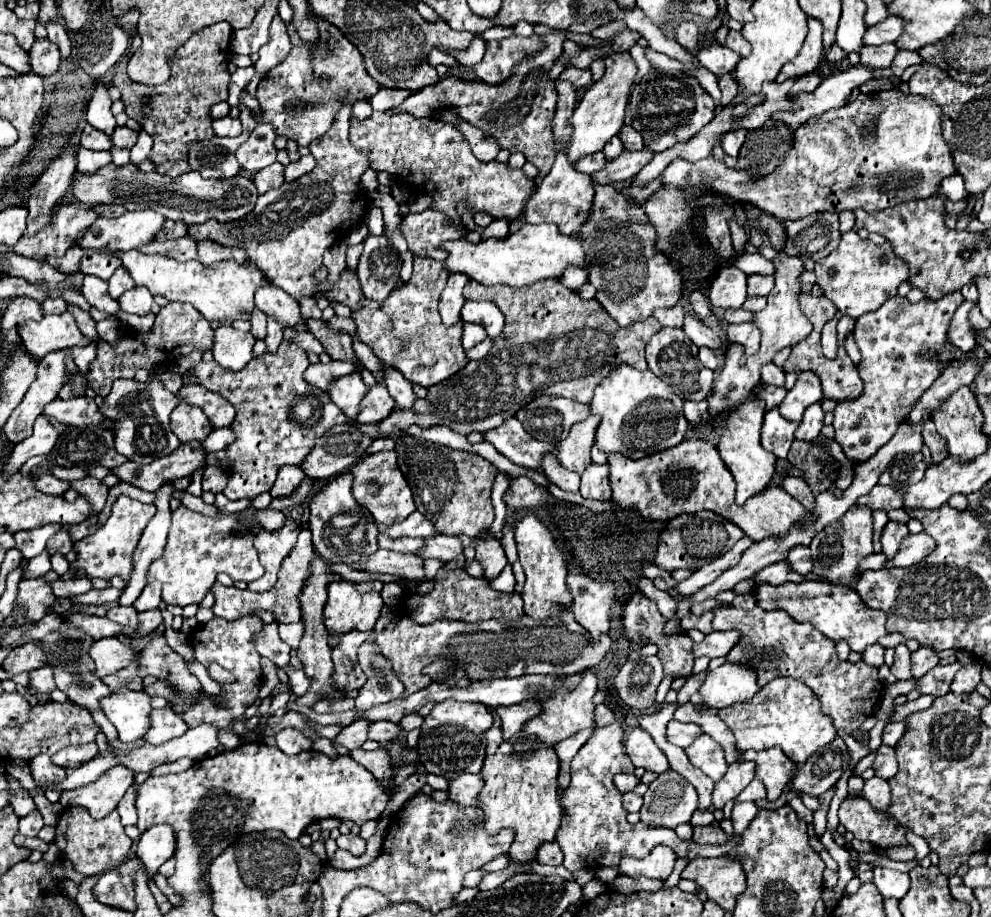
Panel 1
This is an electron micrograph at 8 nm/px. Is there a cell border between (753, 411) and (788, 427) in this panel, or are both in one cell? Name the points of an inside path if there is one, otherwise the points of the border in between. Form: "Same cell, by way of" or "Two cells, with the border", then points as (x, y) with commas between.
Two cells, with the border (767, 410), (766, 414), (764, 415), (763, 425), (761, 428), (760, 443), (766, 451), (773, 453), (773, 456), (776, 456), (777, 460)

